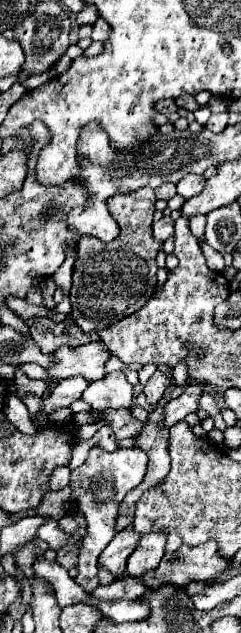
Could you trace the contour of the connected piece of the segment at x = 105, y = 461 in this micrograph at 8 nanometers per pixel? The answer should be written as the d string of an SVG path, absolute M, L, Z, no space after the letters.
M93 446L89 452L87 462L73 470L73 478L71 478L71 496L73 496L73 504L77 504L77 510L83 514L85 522L87 522L87 534L83 536L83 544L81 544L81 554L79 554L79 574L75 578L75 582L85 590L85 592L93 592L99 586L99 578L97 578L97 556L101 554L101 550L115 538L117 530L115 530L115 520L117 520L117 510L121 500L125 498L125 494L129 490L133 490L145 474L147 468L147 454L141 448L117 448L115 452L107 452L101 446Z

